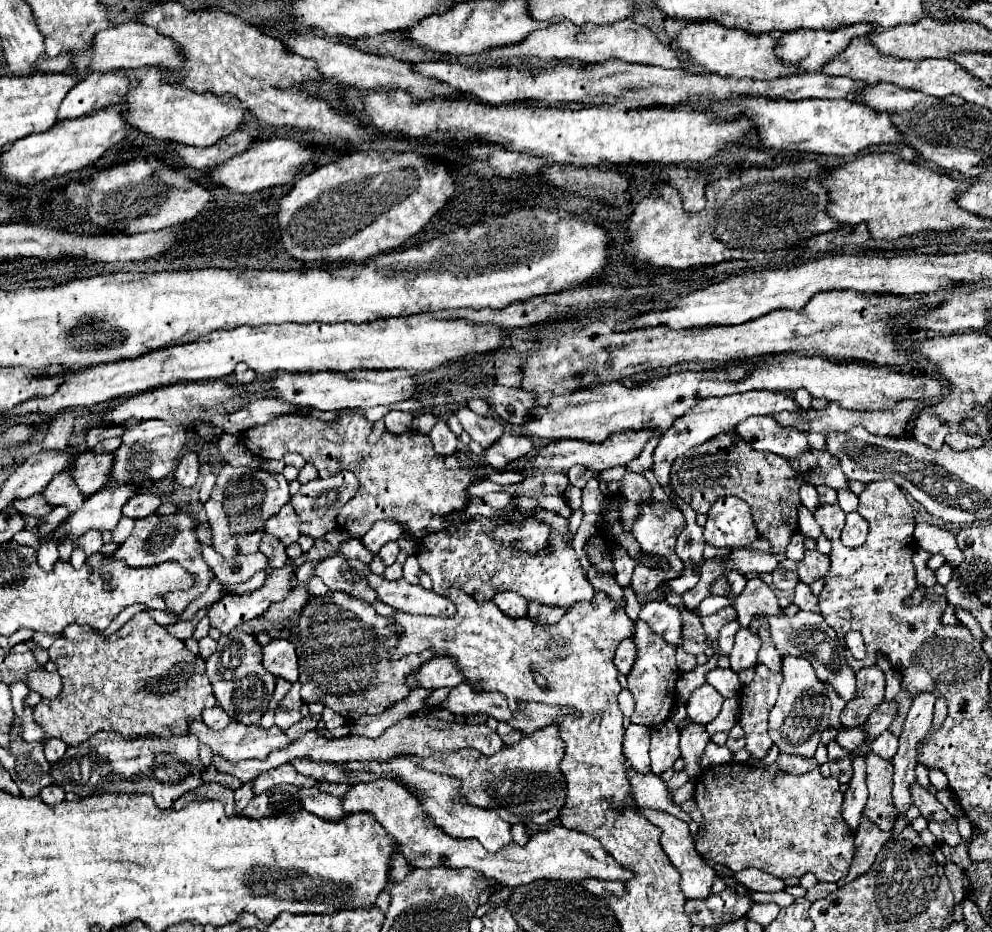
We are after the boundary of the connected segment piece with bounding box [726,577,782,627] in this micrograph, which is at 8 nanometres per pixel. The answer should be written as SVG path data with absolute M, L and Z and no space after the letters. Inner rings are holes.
M750 579L742 591L740 597L734 599L734 603L726 603L732 605L738 611L738 623L742 627L750 625L752 615L782 615L782 609L778 605L778 597L774 595L774 591L762 581L762 579Z

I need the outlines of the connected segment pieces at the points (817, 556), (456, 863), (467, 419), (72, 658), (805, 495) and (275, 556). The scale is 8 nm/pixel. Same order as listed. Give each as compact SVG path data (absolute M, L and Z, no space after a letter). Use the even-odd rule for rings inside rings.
M806 551L804 559L798 561L798 575L802 583L812 583L816 579L820 579L822 575L826 575L830 565L828 555L820 553L820 551Z
M376 779L372 783L358 783L348 789L348 793L340 797L332 797L328 793L322 793L318 787L302 789L302 805L308 813L318 815L326 821L340 821L348 813L372 813L376 821L396 839L400 853L394 853L388 867L388 879L390 883L398 885L406 879L408 873L412 873L412 867L470 867L478 873L482 873L486 879L496 881L496 885L502 887L520 887L538 879L568 879L578 881L584 877L598 877L598 879L614 879L614 881L626 881L630 879L632 871L622 869L614 857L606 855L600 841L584 835L574 829L566 829L564 825L554 825L548 831L540 831L530 835L528 843L524 847L510 843L510 849L488 853L478 841L474 839L456 839L446 835L430 815L426 815L420 799L412 795L404 785L388 779Z
M466 405L460 407L454 415L458 417L458 421L464 427L464 431L474 441L478 441L482 447L488 447L490 443L494 443L494 439L502 437L502 433L504 433L504 425L498 419L494 419L494 417L480 417L480 415L472 413Z
M136 613L114 633L88 633L82 641L56 639L48 649L50 661L56 663L62 677L62 693L56 699L42 699L34 707L34 719L42 725L46 737L62 737L66 745L78 745L98 729L118 731L124 737L136 735L186 735L190 721L202 719L206 707L214 707L216 699L204 673L204 661L190 653L184 643L164 631L148 613Z
M802 483L802 485L800 485L798 495L800 495L800 499L802 499L802 505L804 505L804 507L808 507L810 511L814 511L814 509L818 507L818 493L816 493L816 489L814 489L812 485Z
M264 535L260 541L260 553L264 553L270 559L270 567L278 569L284 567L288 555L286 555L286 547L278 541L278 537L274 535Z

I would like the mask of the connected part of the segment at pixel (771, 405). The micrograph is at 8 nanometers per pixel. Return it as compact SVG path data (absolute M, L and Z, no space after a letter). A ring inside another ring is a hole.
M752 391L752 393L738 393L738 395L726 395L726 397L706 397L700 403L696 403L688 413L678 417L672 427L660 435L658 447L654 449L654 463L652 473L656 481L662 487L670 487L670 467L676 457L690 451L694 445L702 445L704 441L720 435L720 433L732 433L734 427L744 421L750 415L772 415L778 411L798 411L794 399L790 399L784 393L772 393L772 391Z

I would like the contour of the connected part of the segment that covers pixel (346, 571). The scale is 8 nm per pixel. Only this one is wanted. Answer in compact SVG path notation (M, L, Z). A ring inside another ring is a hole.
M332 555L330 559L326 557L316 565L314 575L318 575L332 591L344 591L372 603L376 601L376 595L366 587L366 581L362 581L362 575L366 575L366 567L368 565L364 563Z

